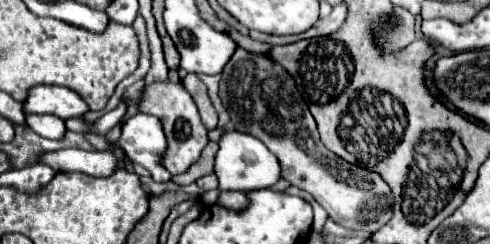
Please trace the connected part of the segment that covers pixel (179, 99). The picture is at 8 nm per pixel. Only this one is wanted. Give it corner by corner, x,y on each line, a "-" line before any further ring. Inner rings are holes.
154,82
150,86
144,86
138,110
144,114
156,116
162,122
166,142
168,142
166,152
162,154
162,166
170,174
186,172
188,166
200,158
200,152
208,144
208,130
204,128
198,108
192,96
188,94
188,90
182,86
182,82

